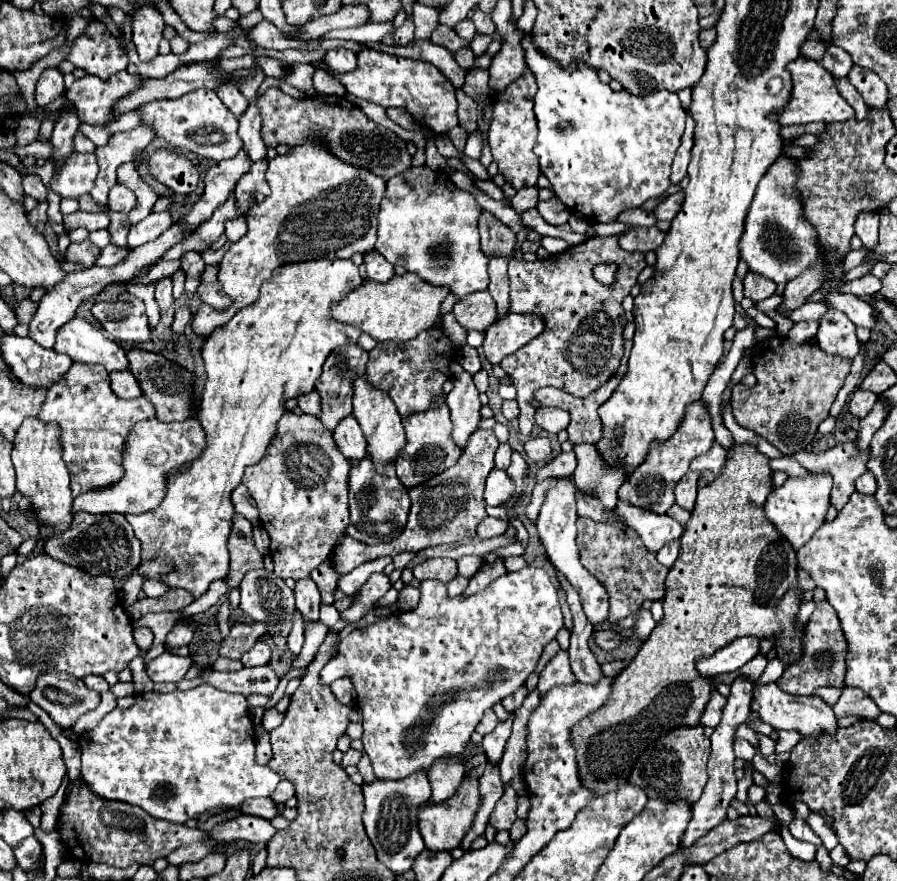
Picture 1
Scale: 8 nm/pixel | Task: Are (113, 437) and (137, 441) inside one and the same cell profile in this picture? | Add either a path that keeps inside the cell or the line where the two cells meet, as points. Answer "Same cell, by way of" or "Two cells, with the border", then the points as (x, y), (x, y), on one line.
Two cells, with the border (98, 490), (105, 490), (106, 487), (111, 487), (124, 478), (123, 454), (130, 431), (136, 426), (136, 423), (156, 418)

